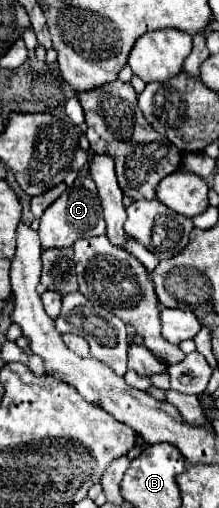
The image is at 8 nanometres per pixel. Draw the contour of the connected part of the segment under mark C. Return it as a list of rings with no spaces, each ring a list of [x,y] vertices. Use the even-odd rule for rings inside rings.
[[[87,174],[83,178],[77,178],[41,216],[39,226],[39,238],[41,248],[67,248],[77,238],[91,238],[105,234],[105,220],[101,212],[101,200],[97,196],[97,188],[93,184],[93,178]]]

